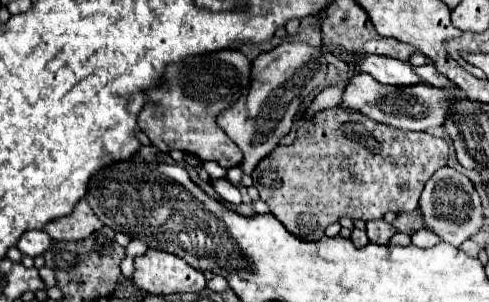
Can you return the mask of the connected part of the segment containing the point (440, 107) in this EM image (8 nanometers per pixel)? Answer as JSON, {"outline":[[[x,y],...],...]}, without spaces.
{"outline":[[[358,72],[348,80],[338,106],[344,110],[360,112],[360,114],[368,116],[370,120],[396,128],[396,130],[422,130],[424,132],[428,128],[442,124],[442,116],[446,116],[446,94],[460,96],[460,92],[450,92],[450,90],[422,86],[422,84],[410,86],[410,88],[386,86],[386,84],[380,84],[378,80],[374,80],[370,74]]]}

